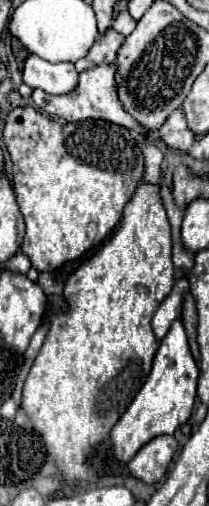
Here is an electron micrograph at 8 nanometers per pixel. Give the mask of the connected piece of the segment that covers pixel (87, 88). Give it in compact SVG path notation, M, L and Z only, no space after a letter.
M98 65L94 69L88 69L88 71L80 73L80 83L72 93L68 93L68 95L48 95L42 89L34 89L32 101L38 109L42 109L50 115L64 117L70 123L72 121L82 121L82 119L106 119L106 121L118 123L122 127L128 127L132 131L142 131L142 127L124 111L124 107L122 107L122 103L116 95L114 71L116 71L114 65Z

